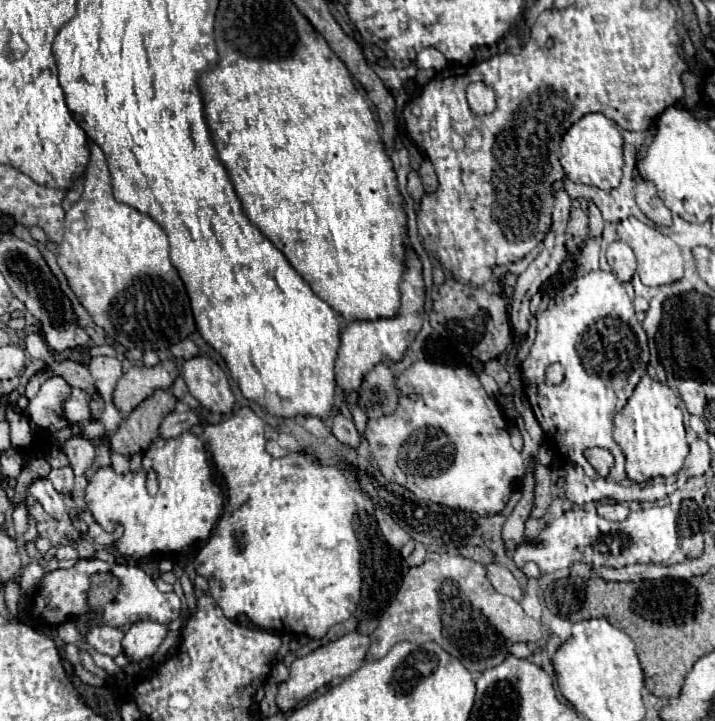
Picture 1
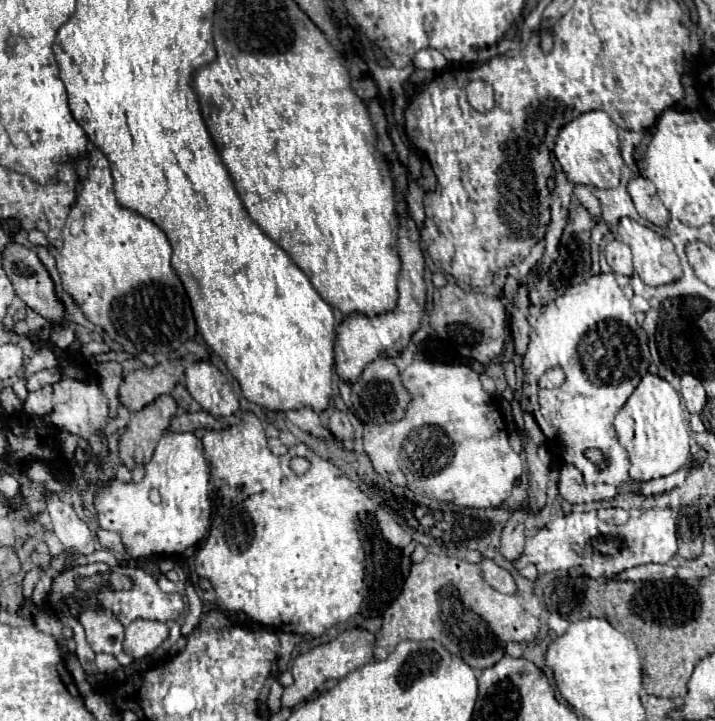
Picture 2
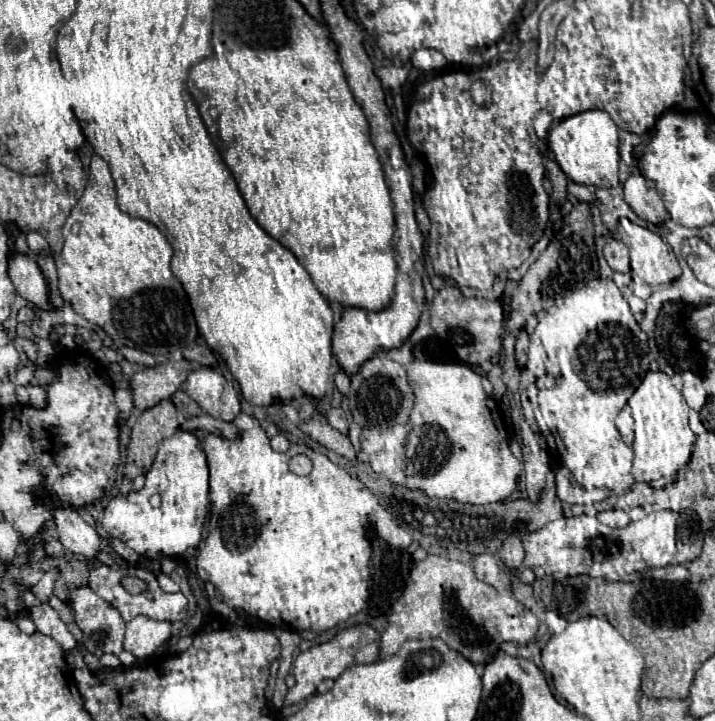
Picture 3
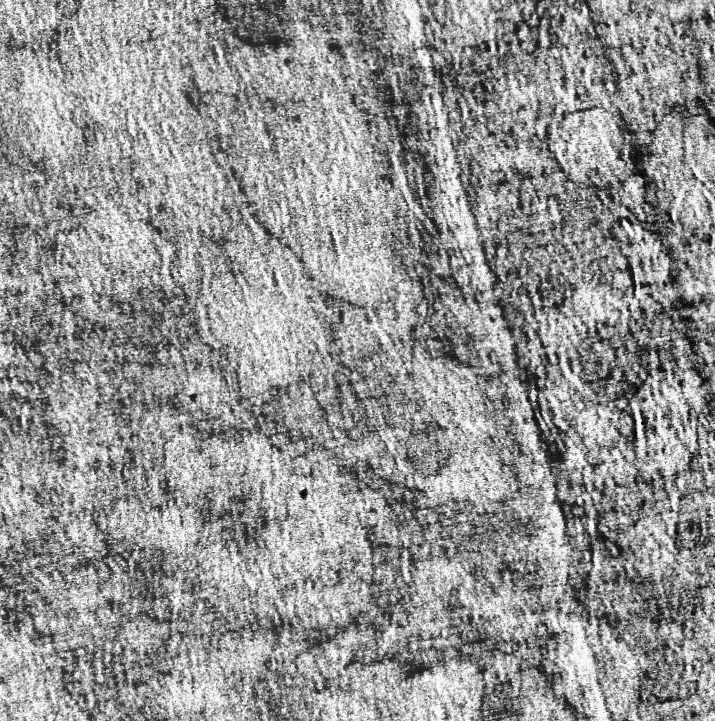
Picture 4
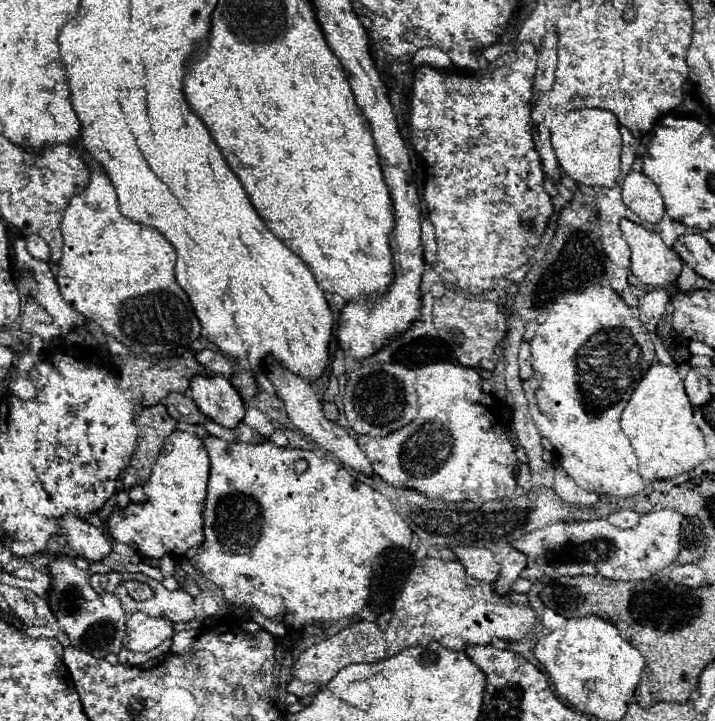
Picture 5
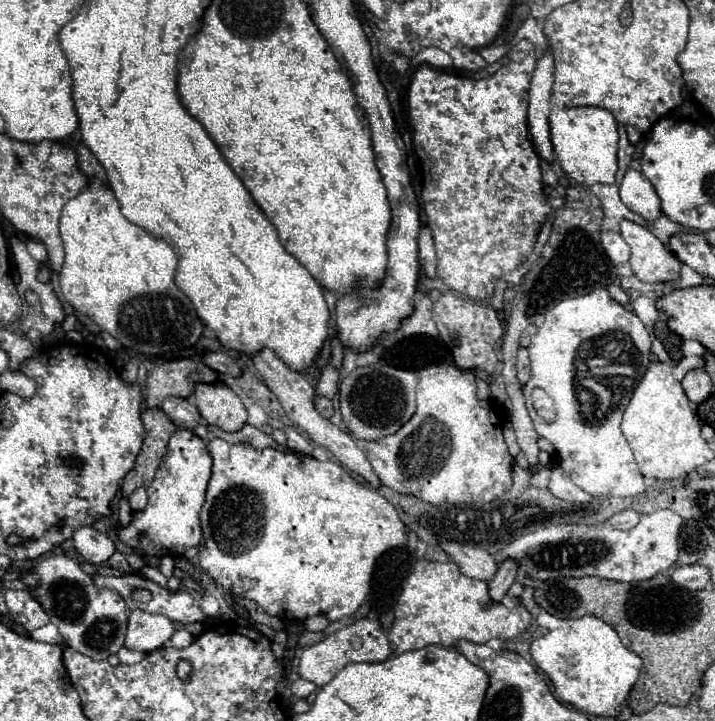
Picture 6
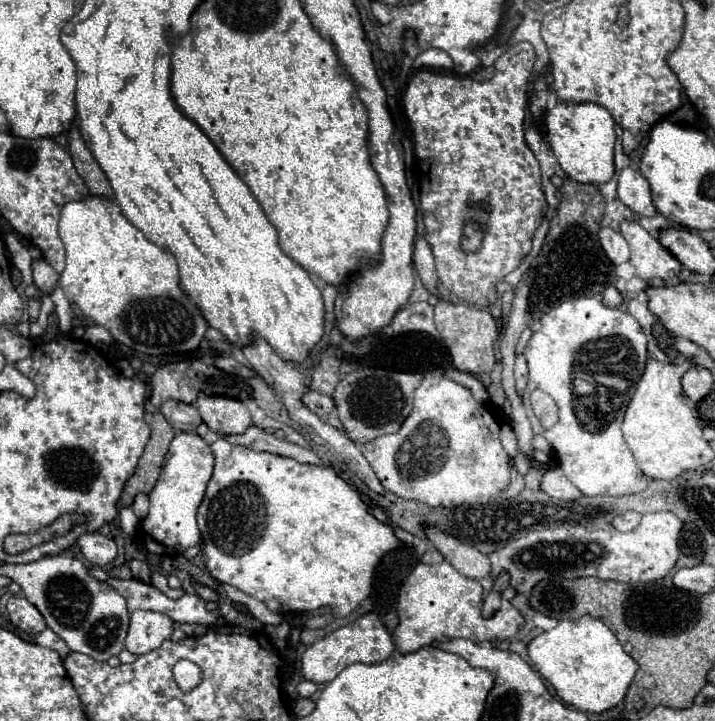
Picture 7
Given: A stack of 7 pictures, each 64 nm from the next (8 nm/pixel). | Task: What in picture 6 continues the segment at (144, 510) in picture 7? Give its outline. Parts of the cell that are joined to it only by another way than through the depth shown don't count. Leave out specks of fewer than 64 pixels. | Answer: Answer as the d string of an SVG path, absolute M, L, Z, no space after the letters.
M138 488L132 496L130 496L130 506L132 506L132 510L134 512L142 512L144 508L146 508L146 504L148 504L148 496L146 496L146 490L144 488Z

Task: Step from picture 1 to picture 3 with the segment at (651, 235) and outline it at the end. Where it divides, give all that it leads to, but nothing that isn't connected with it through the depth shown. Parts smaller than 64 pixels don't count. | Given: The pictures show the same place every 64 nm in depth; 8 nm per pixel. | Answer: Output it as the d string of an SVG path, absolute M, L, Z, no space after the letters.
M626 218L620 222L622 226L618 226L618 234L630 248L630 266L634 276L650 286L672 282L680 276L680 266L672 248L656 232L632 224Z

